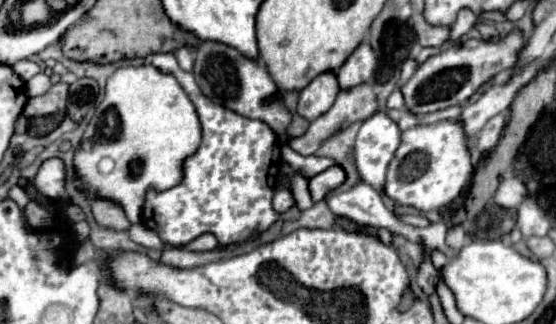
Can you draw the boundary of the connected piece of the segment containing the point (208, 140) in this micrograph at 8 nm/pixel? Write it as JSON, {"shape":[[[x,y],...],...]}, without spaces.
{"shape":[[[151,53],[151,65],[161,69],[163,73],[173,73],[179,85],[185,89],[189,99],[193,101],[199,121],[201,121],[201,145],[193,155],[183,161],[183,177],[171,189],[165,191],[149,191],[143,205],[143,223],[159,233],[159,237],[169,245],[187,245],[201,233],[213,233],[219,245],[241,245],[251,239],[255,233],[267,231],[277,219],[279,213],[273,209],[273,193],[275,181],[281,165],[281,145],[279,137],[265,125],[265,121],[241,117],[223,105],[215,105],[209,101],[197,87],[193,73],[183,71],[175,59],[175,53]]]}

